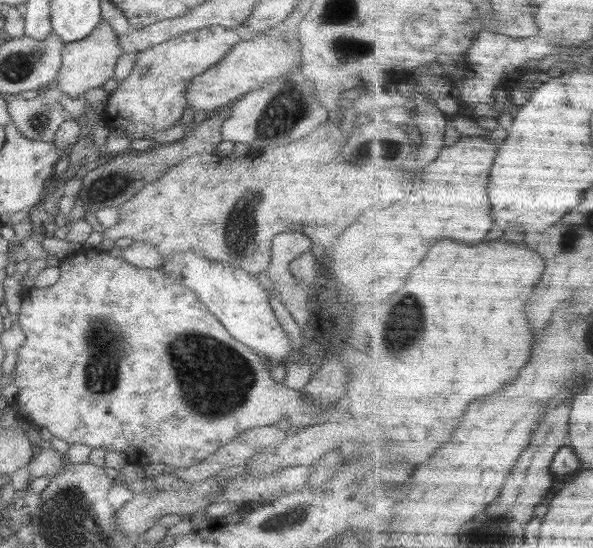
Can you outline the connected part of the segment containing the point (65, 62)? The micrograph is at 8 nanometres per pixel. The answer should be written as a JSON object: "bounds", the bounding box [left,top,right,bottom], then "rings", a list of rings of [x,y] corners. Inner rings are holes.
{"bounds":[53,20,123,99],"rings":[[[101,20],[87,37],[79,41],[65,42],[63,45],[60,71],[56,76],[53,93],[65,93],[69,99],[79,99],[85,91],[102,88],[114,77],[115,66],[122,54],[123,49],[119,47],[119,39],[109,21]]]}

